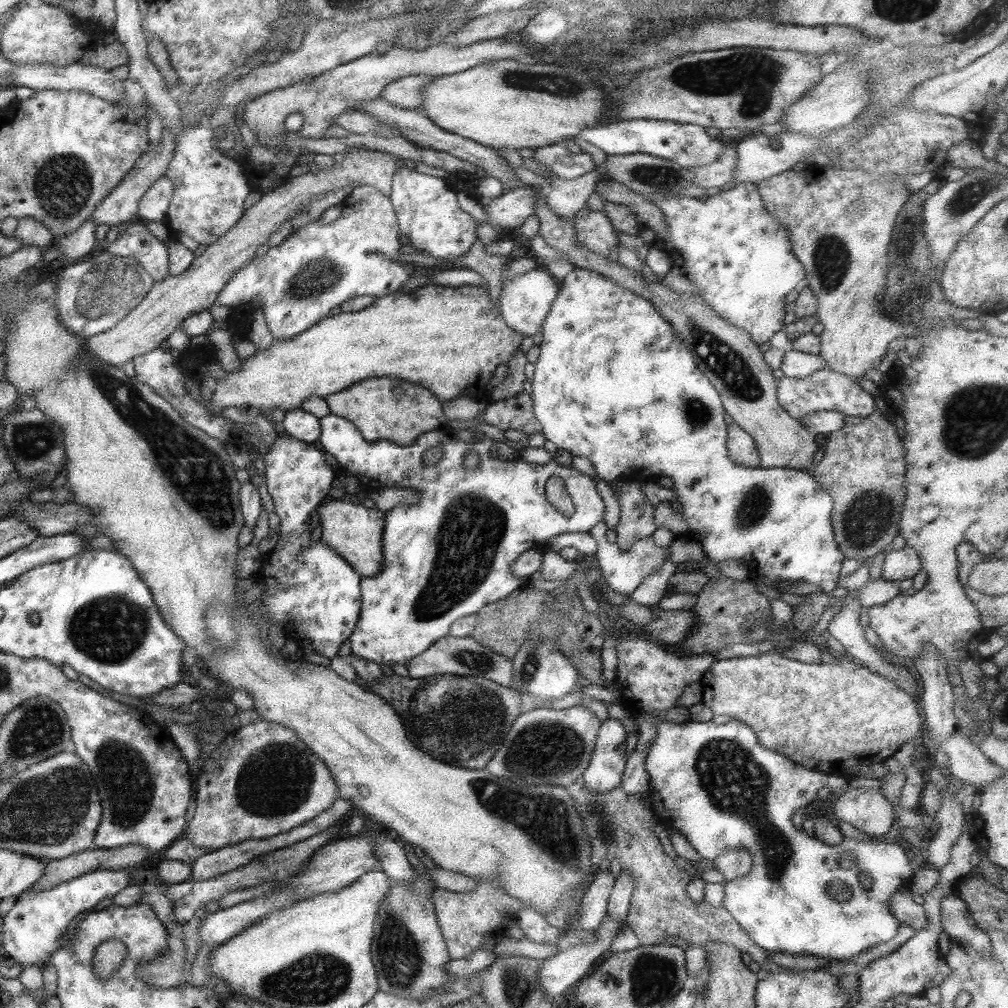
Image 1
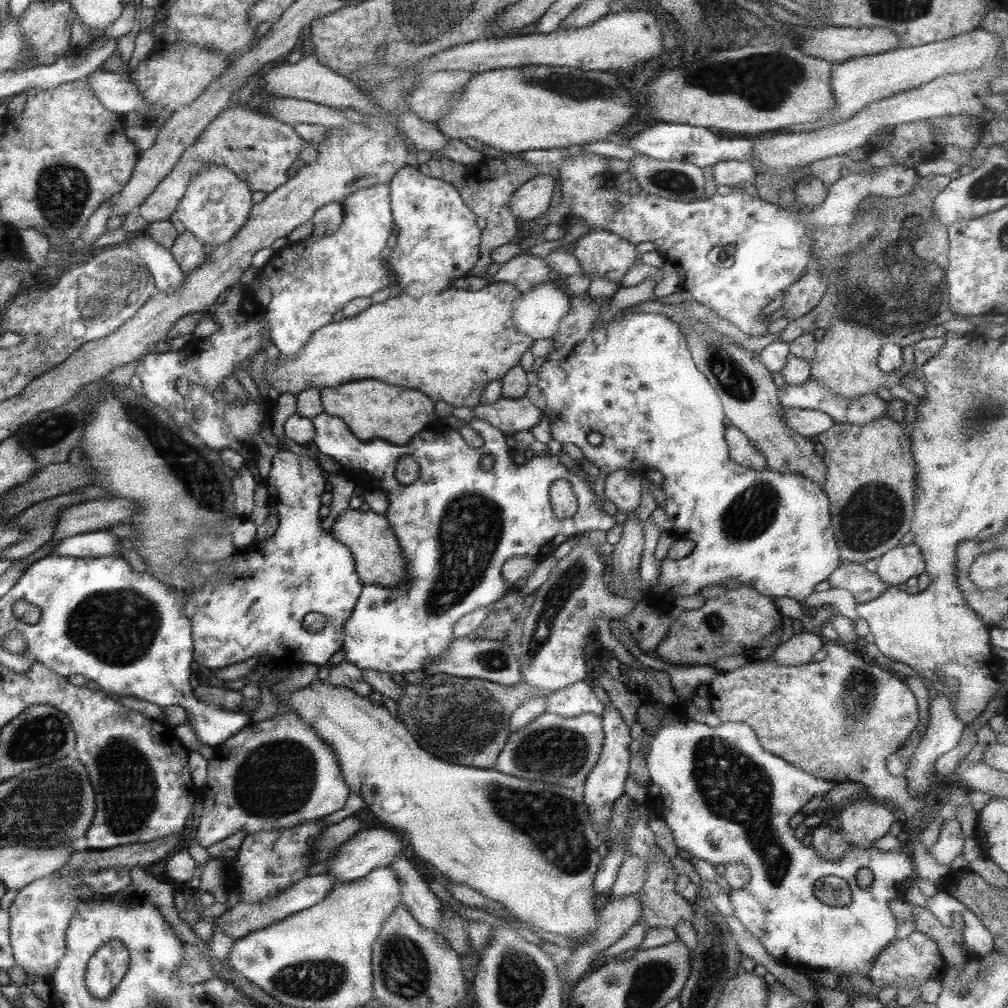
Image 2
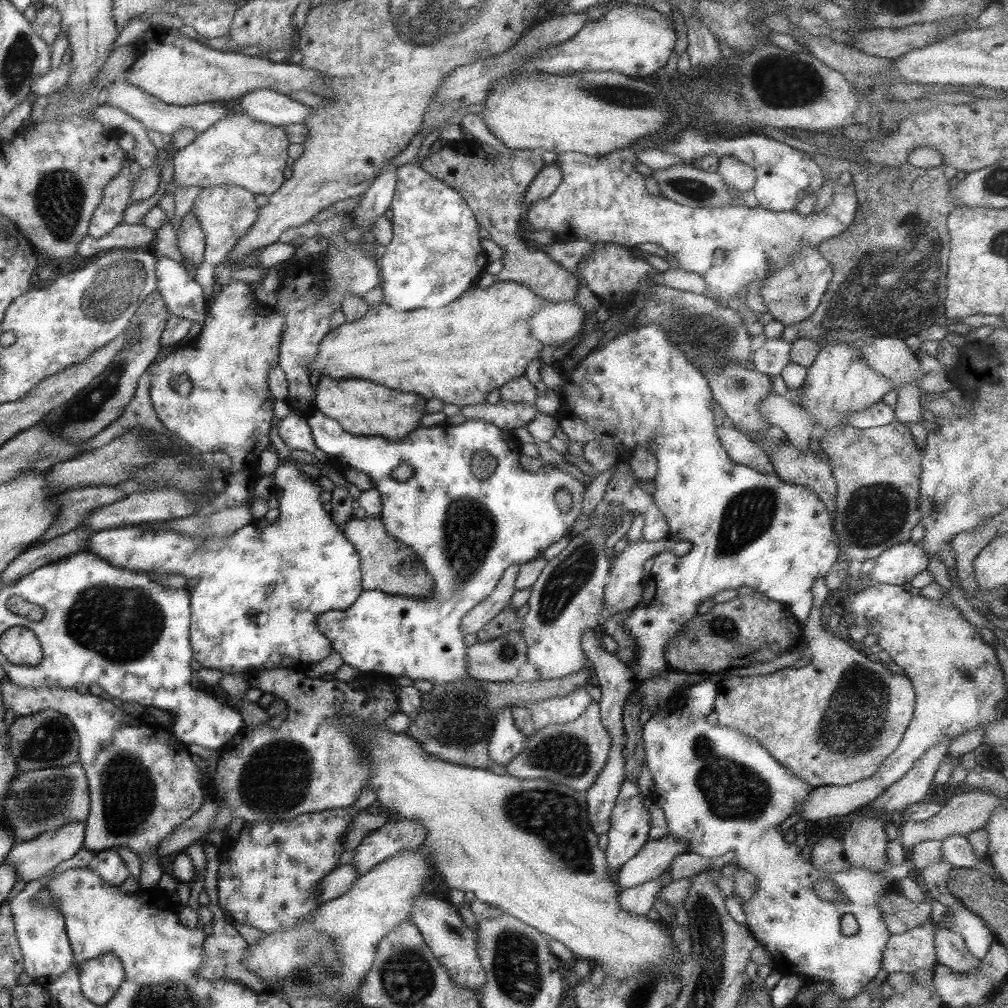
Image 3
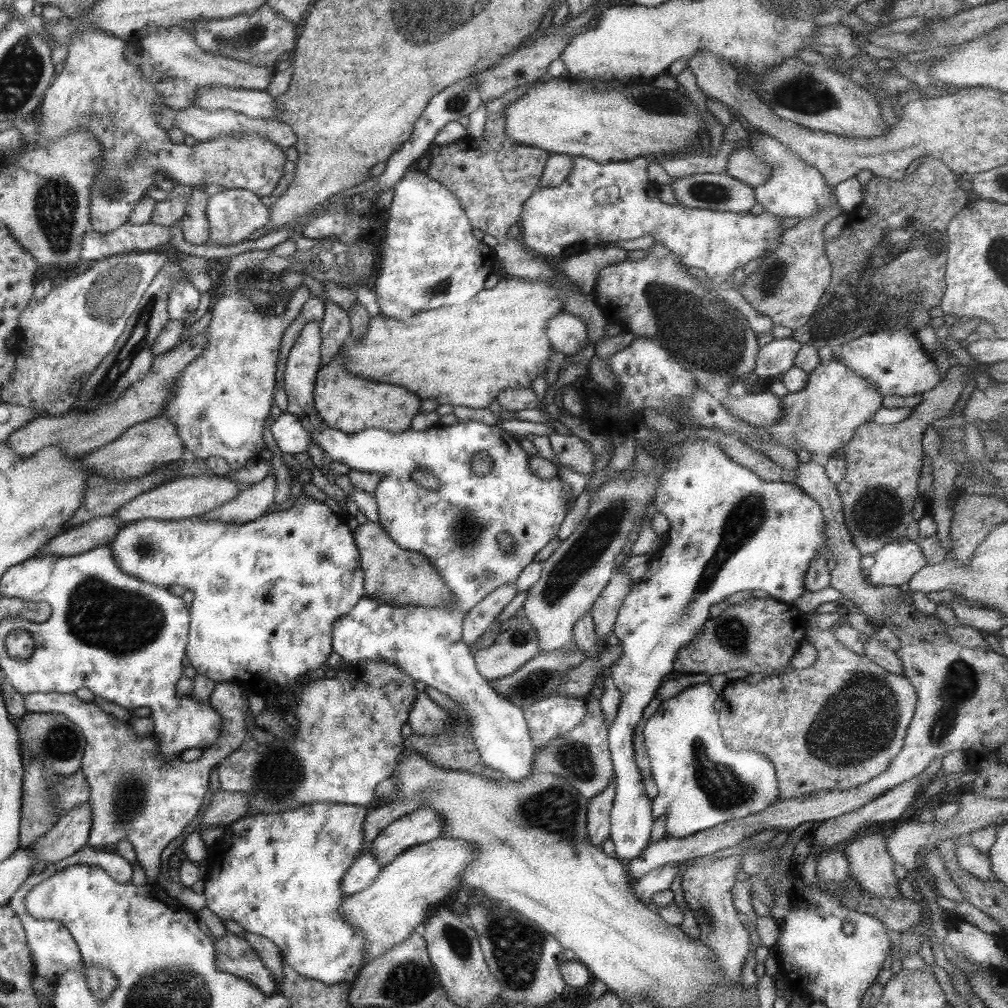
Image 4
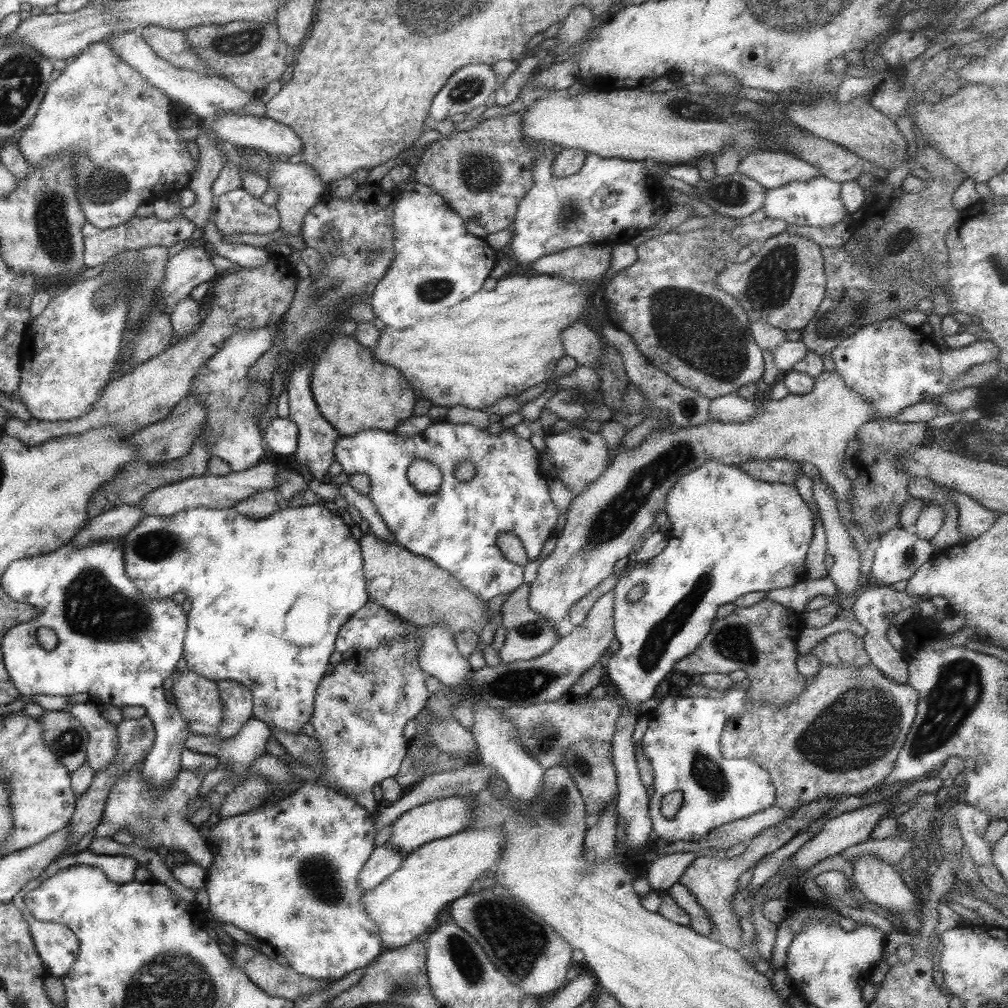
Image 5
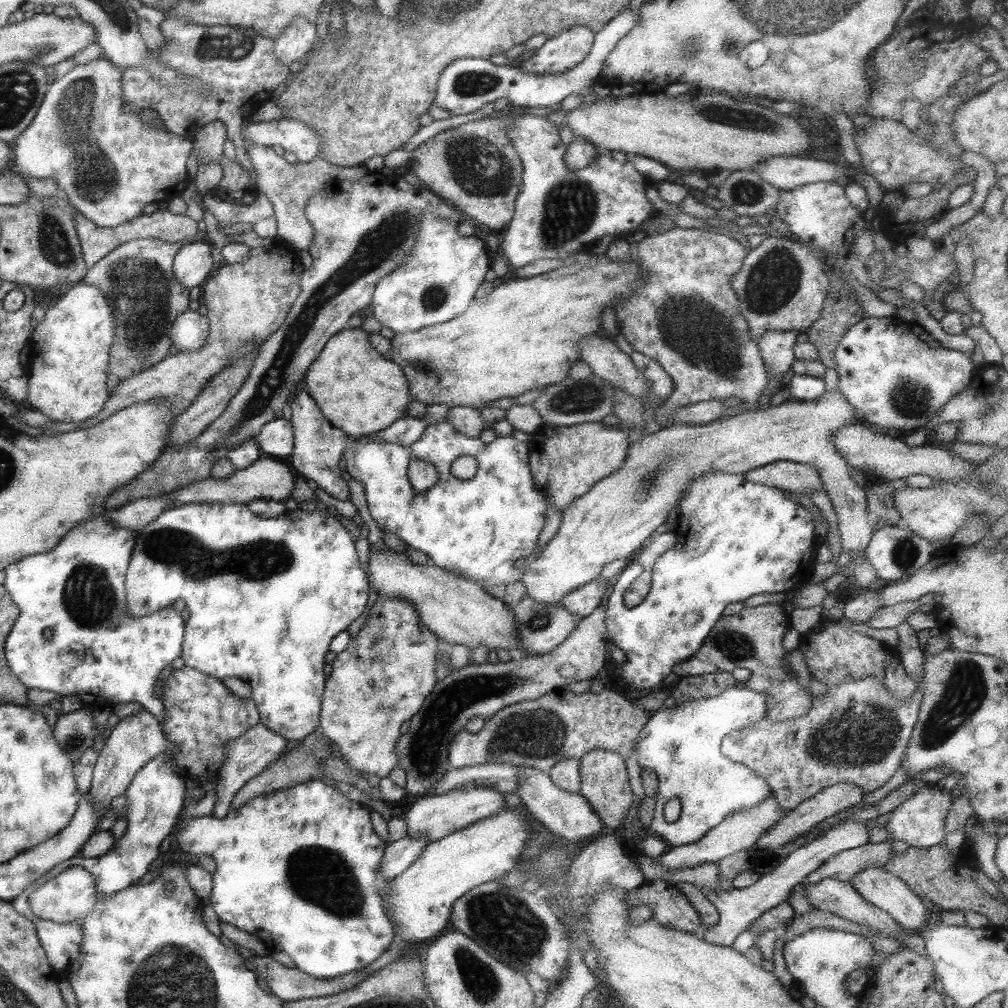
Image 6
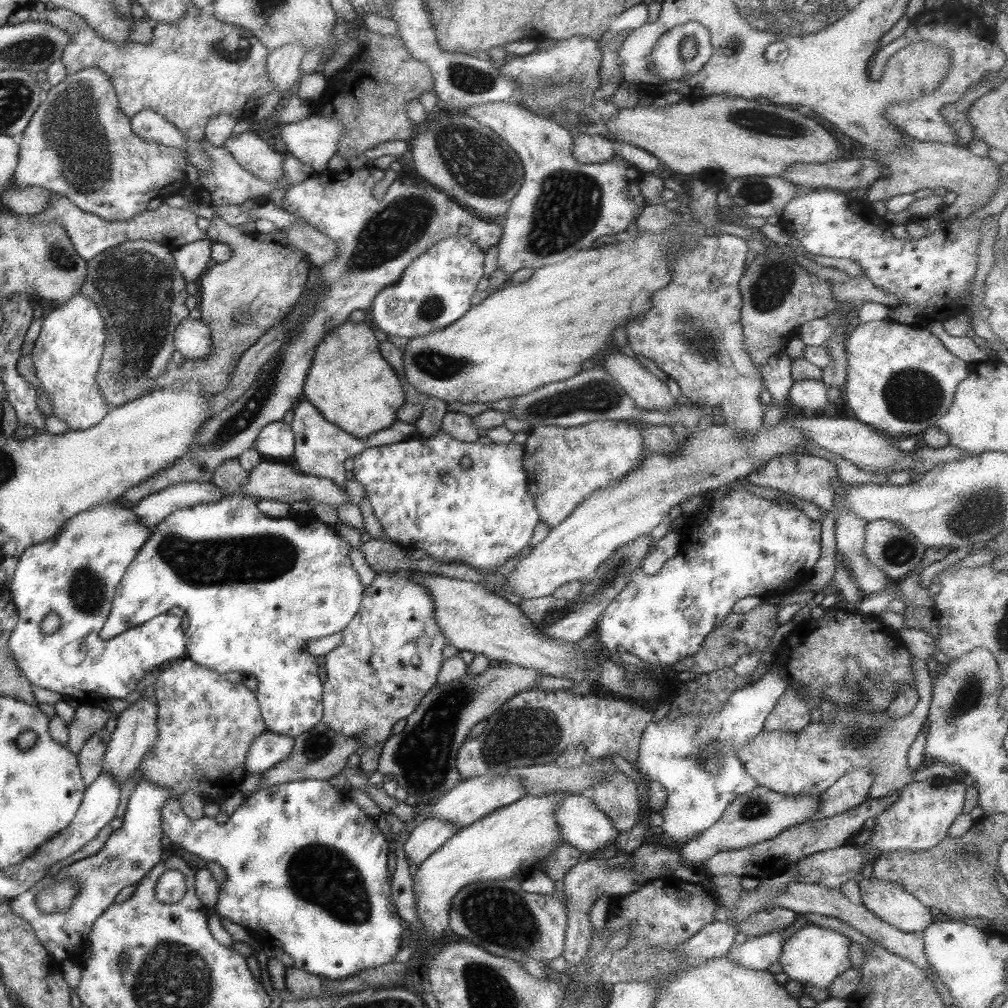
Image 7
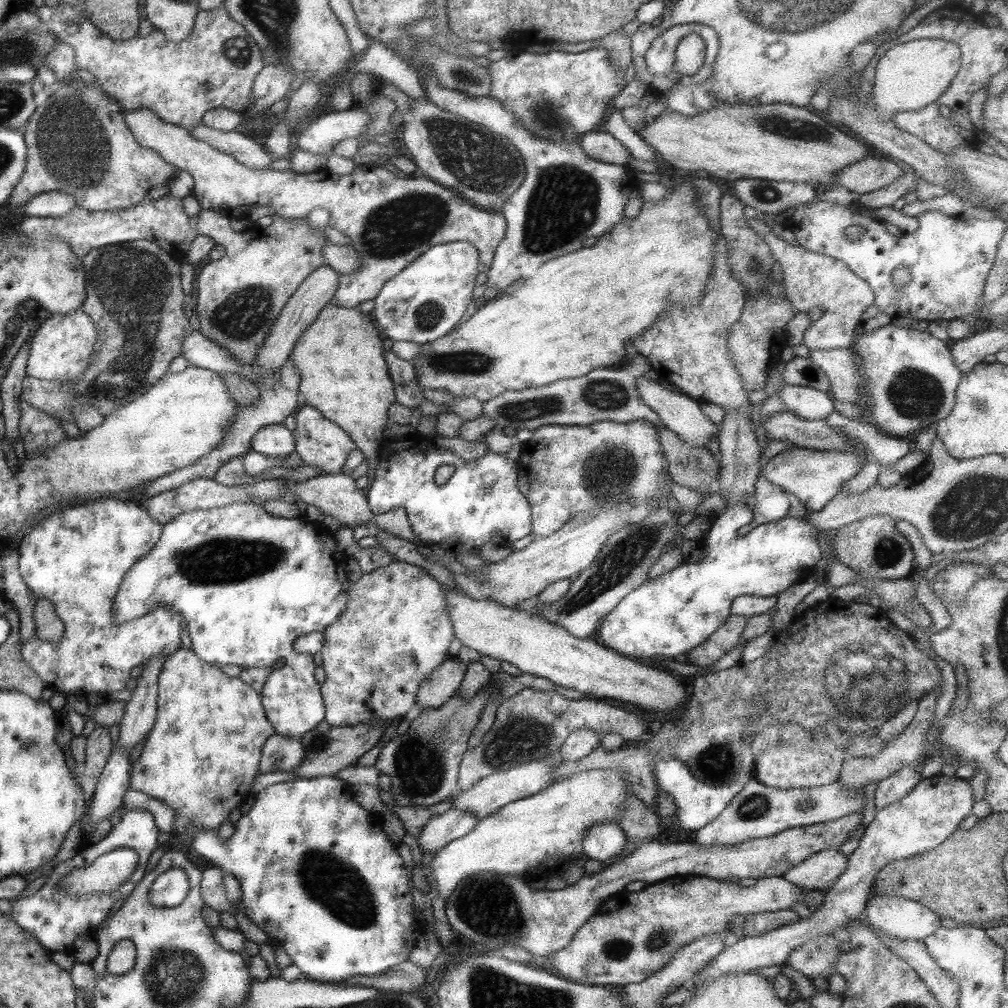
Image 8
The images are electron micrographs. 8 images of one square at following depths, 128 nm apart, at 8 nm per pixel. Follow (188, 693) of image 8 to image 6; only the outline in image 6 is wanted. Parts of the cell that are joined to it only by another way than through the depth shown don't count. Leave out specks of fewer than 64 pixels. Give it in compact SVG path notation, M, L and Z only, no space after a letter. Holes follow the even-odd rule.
M186 665L163 681L164 697L161 701L164 703L165 719L162 727L166 738L176 745L175 751L173 748L170 750L173 753L173 769L185 781L193 780L198 784L217 782L225 759L225 746L260 723L255 702L232 696L221 680Z

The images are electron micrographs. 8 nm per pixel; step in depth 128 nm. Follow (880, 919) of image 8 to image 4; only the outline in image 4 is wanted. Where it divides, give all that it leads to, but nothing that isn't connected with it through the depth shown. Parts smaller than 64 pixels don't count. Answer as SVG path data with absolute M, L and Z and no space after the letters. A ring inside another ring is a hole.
M869 830L869 834L841 848L848 861L849 876L876 898L900 898L899 878L894 875L895 862L886 850L886 838L882 833L871 833Z

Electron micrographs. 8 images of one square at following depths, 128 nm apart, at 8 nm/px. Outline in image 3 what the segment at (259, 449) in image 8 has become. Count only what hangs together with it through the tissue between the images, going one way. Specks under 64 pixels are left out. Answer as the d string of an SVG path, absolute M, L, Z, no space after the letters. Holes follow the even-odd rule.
M291 412L277 424L278 434L282 442L292 450L306 450L313 453L319 462L328 462L330 457L322 450L316 448L310 425L306 418Z

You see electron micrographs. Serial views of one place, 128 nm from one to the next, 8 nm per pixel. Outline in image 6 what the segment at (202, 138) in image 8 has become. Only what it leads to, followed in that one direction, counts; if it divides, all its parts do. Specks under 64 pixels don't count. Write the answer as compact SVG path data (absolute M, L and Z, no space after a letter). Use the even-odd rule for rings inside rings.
M244 139L246 154L249 164L252 165L255 176L256 191L266 195L272 210L273 217L277 220L277 235L281 236L286 244L295 251L309 250L314 238L314 229L310 221L305 217L306 204L312 200L312 196L323 190L326 184L335 180L360 180L369 170L365 165L345 167L329 163L327 160L317 159L310 162L288 163L283 156L278 155L272 148L258 146L250 140Z

